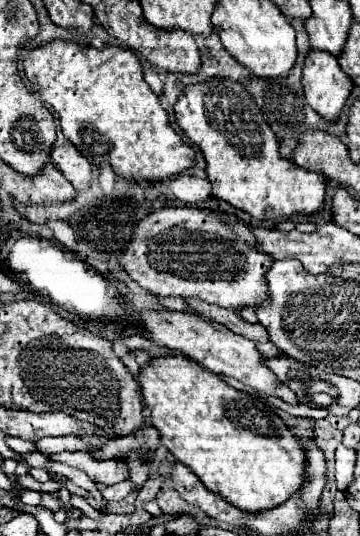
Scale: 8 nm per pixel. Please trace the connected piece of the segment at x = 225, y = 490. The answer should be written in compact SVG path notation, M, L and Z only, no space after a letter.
M185 356L155 358L141 370L139 386L143 400L151 410L151 424L159 430L163 446L177 462L189 466L207 490L221 496L229 504L257 514L283 504L303 488L307 480L305 450L291 428L259 398L227 386L217 374L201 368Z

